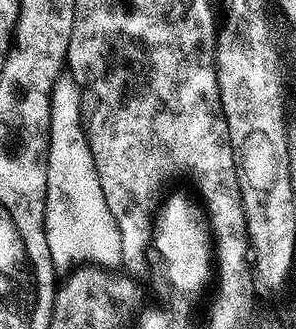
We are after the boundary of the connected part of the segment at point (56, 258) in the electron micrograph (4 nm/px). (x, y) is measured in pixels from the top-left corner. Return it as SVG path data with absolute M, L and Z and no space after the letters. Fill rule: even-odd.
M62 75L58 77L57 82L53 85L53 94L49 100L49 154L47 155L47 187L45 188L45 235L47 241L47 251L51 255L51 263L54 267L61 267L61 265L69 265L68 267L80 267L82 265L99 265L102 267L117 267L122 264L121 260L121 240L119 239L119 227L115 227L115 215L111 215L110 209L107 207L107 199L103 199L103 187L99 187L99 171L95 171L95 159L91 159L91 147L89 146L89 134L87 132L86 122L83 120L83 113L81 117L81 93L83 93L82 86L77 84L77 80L71 75Z

